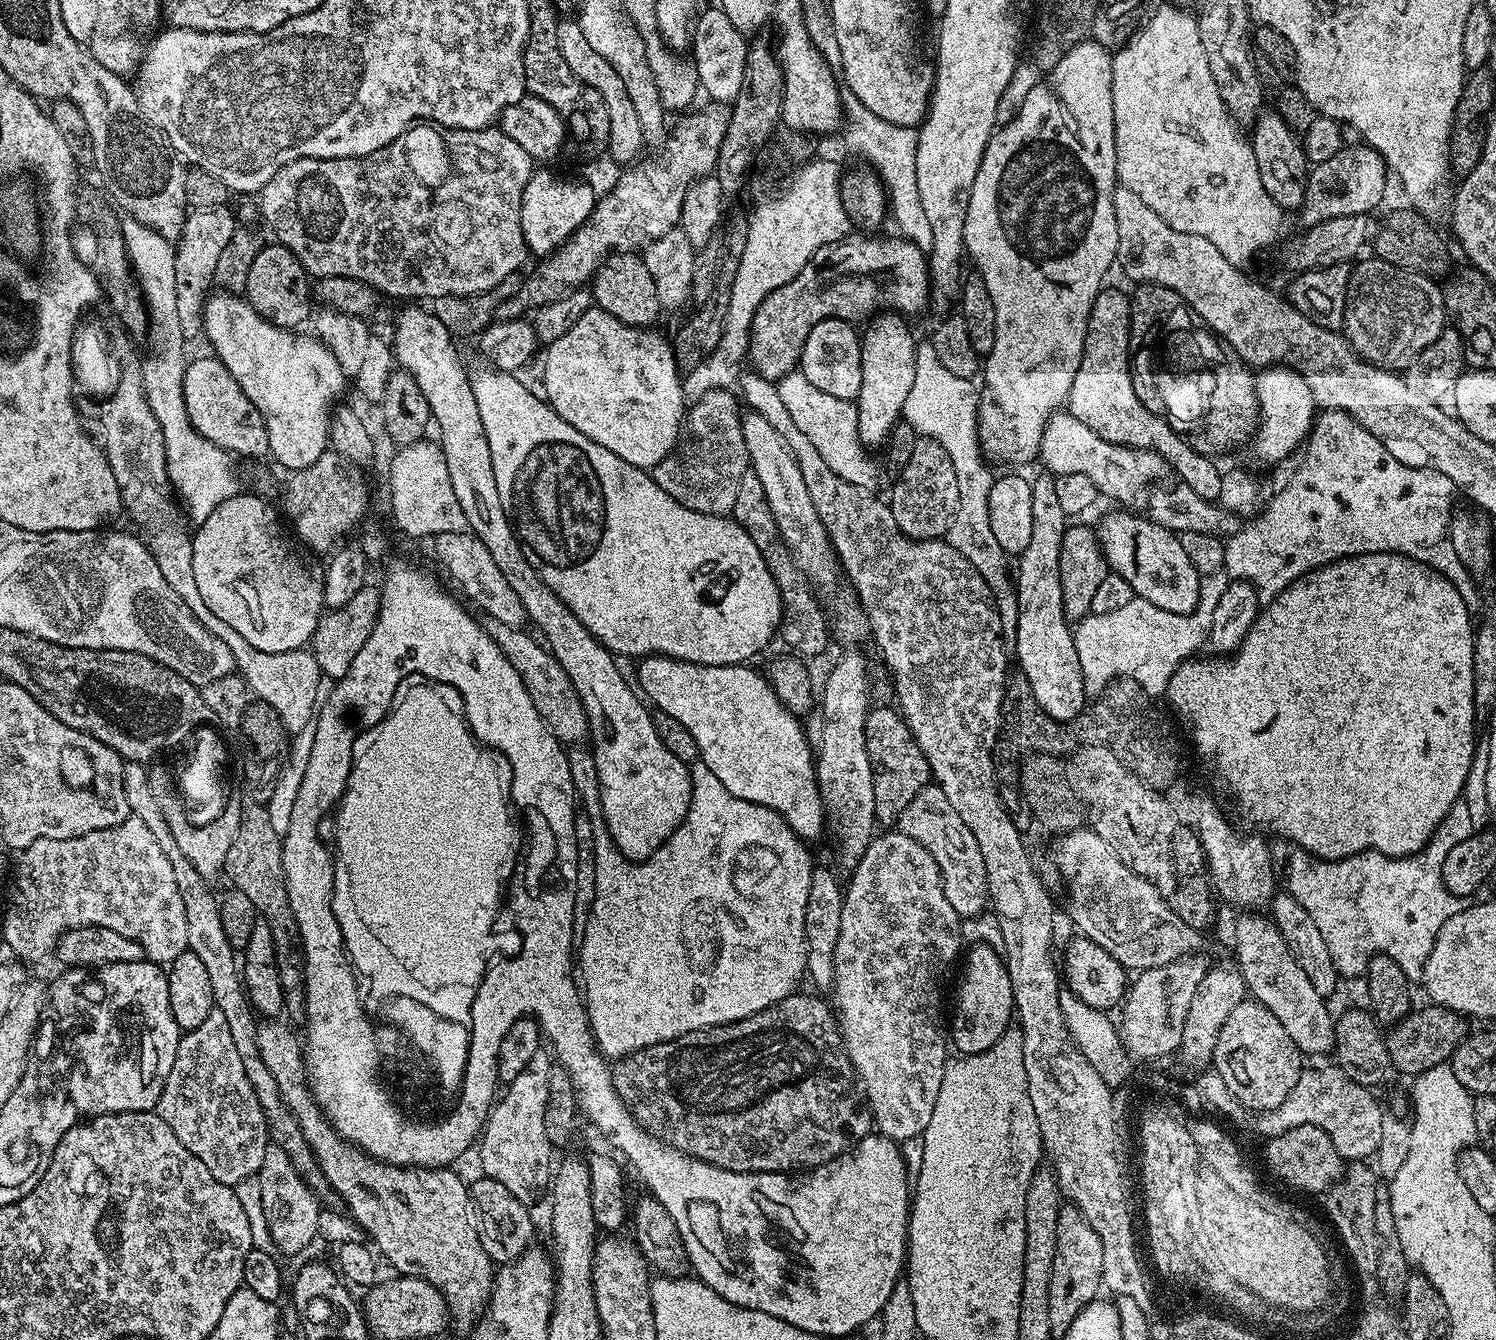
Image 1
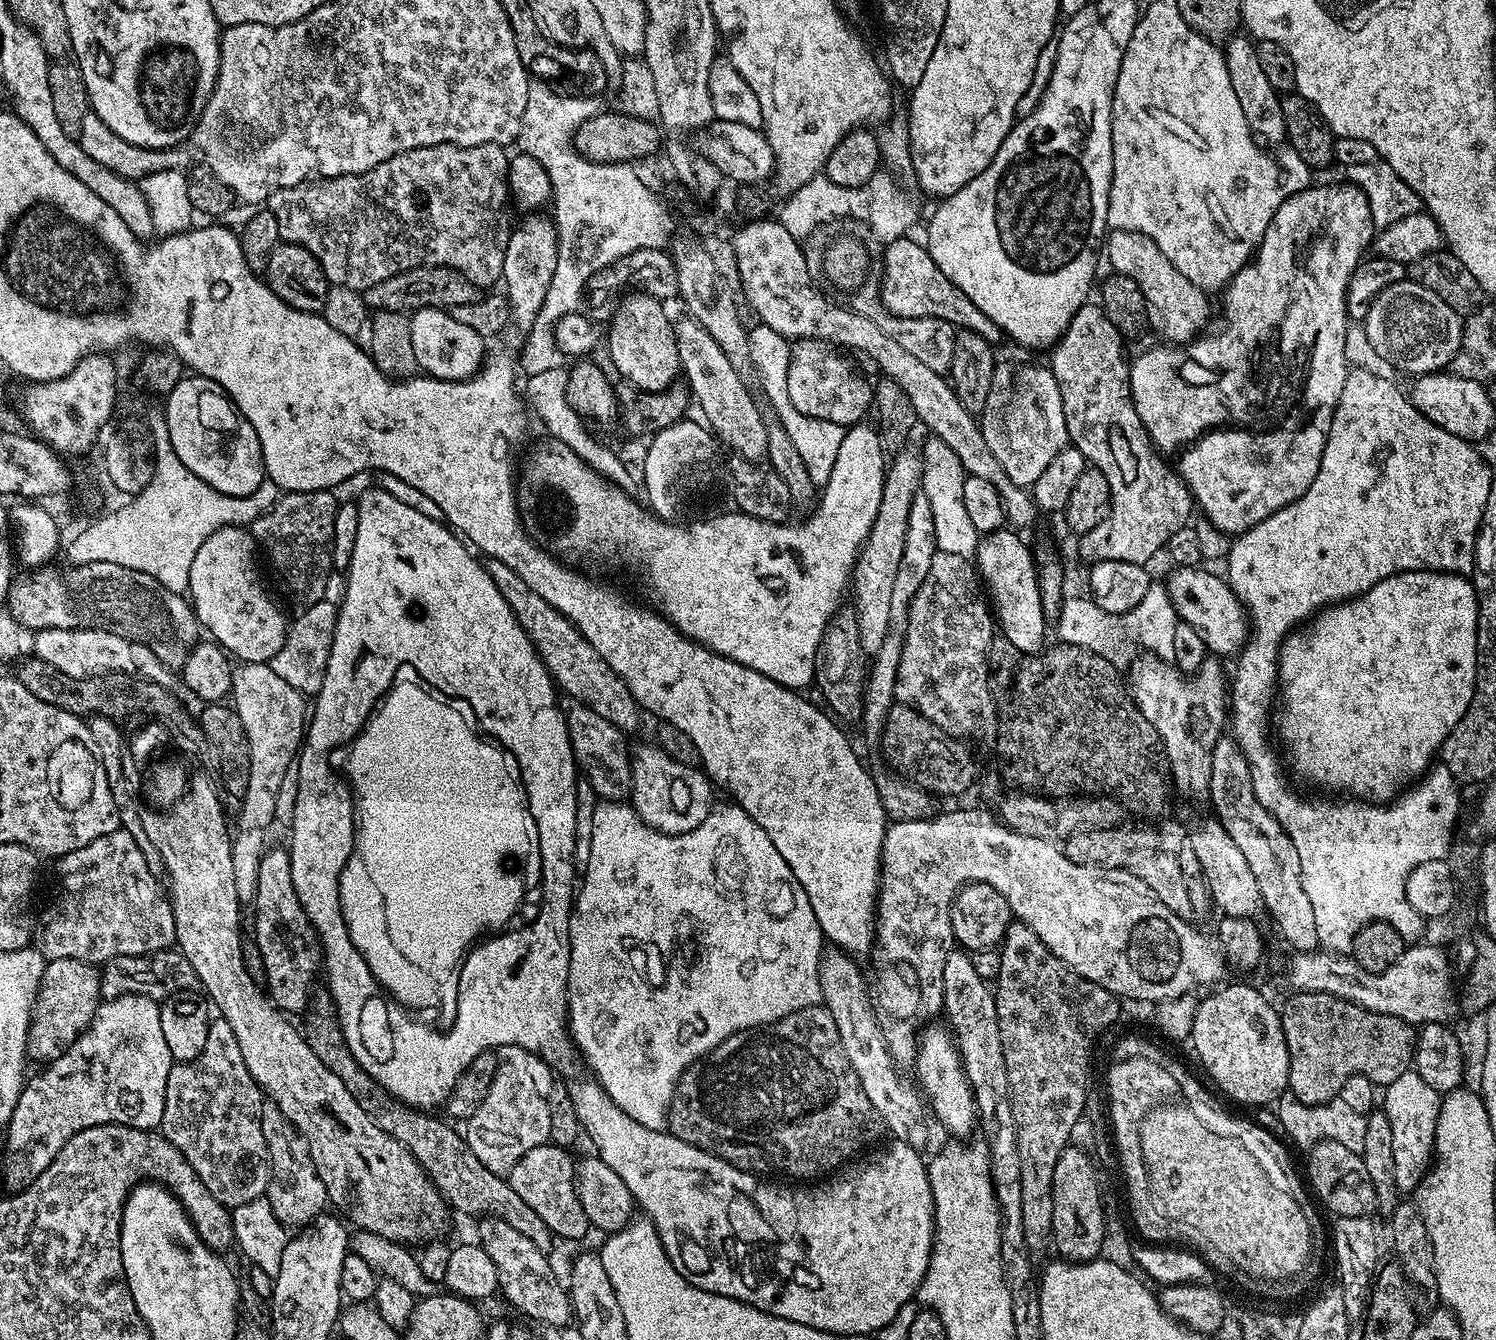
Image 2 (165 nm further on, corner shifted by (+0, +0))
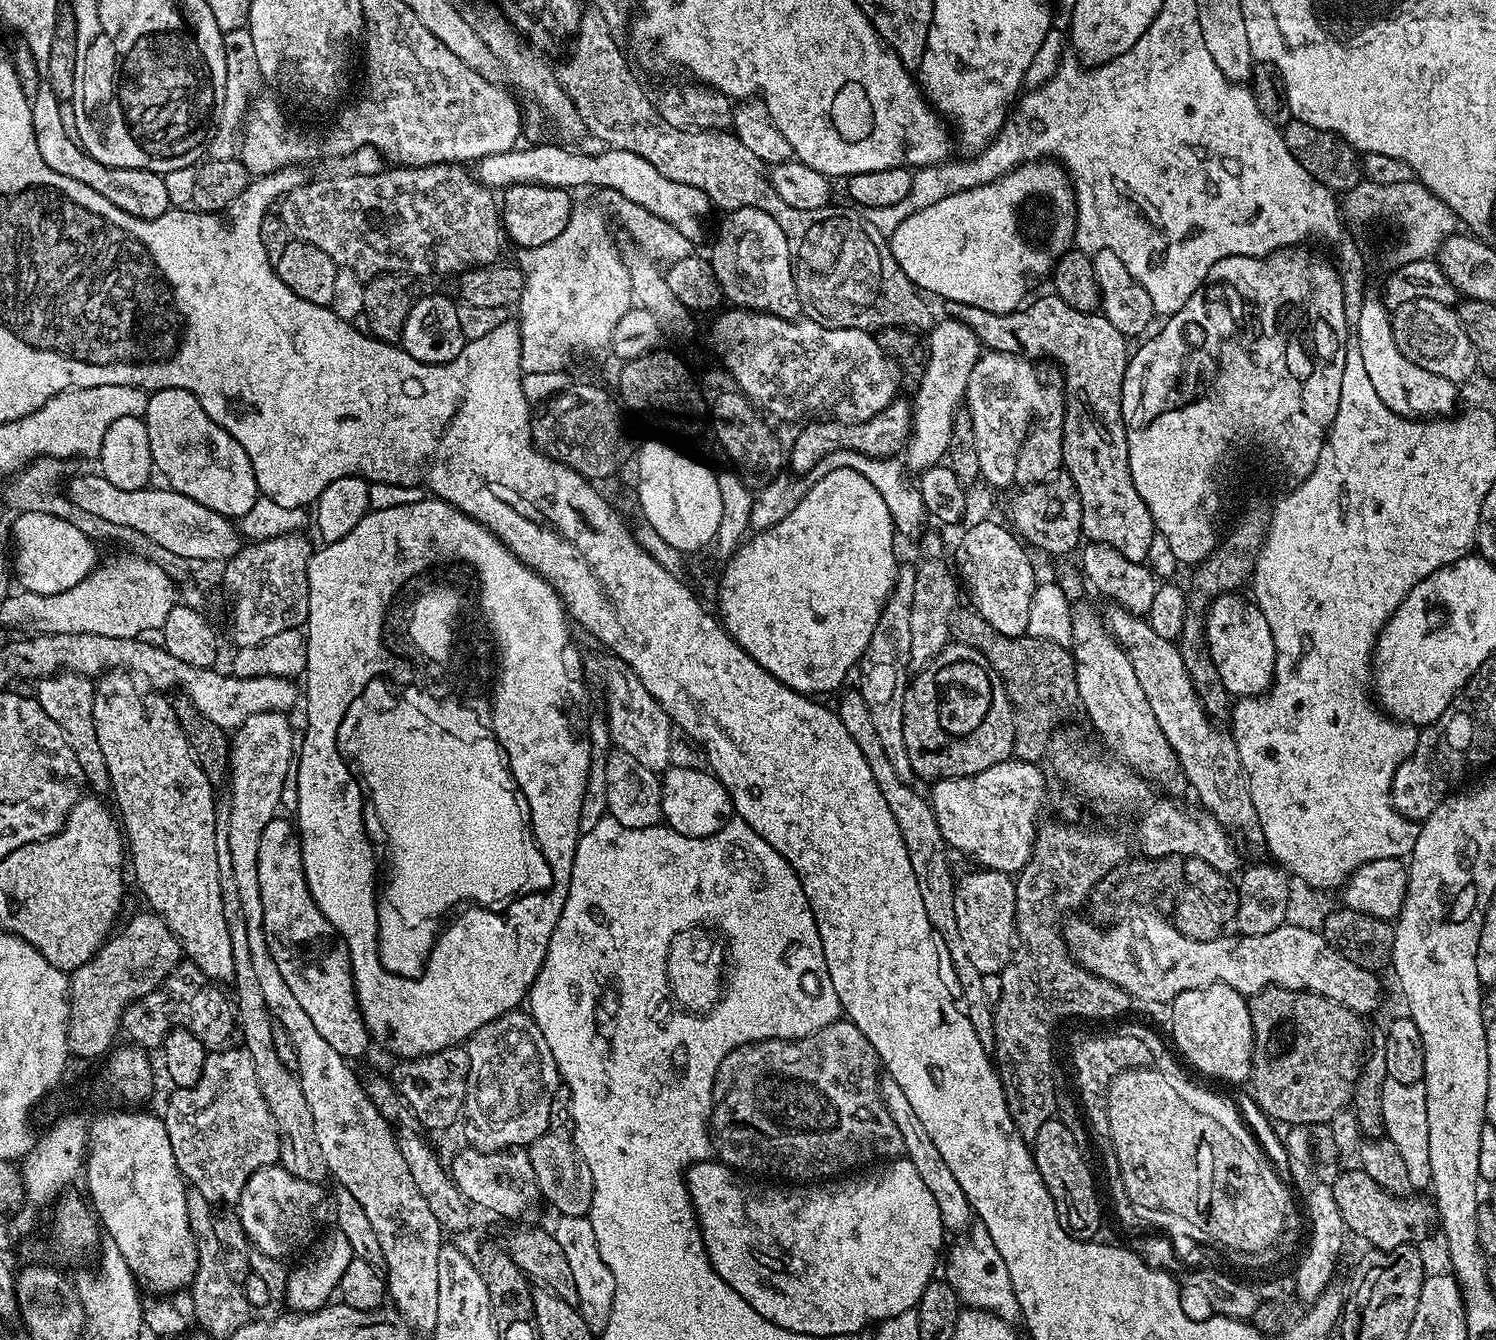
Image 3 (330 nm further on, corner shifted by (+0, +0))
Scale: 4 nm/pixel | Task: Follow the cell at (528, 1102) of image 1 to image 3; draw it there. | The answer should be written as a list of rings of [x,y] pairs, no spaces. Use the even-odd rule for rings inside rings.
[[[517,1010],[486,1022],[469,1036],[470,1074],[466,1086],[462,1125],[469,1145],[484,1152],[529,1146],[549,1130],[550,1102],[561,1087],[560,1071],[527,1011]]]

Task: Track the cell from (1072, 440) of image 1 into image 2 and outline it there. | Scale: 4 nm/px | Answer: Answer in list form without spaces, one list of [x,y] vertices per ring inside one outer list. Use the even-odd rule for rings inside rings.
[[[997,363],[990,394],[978,421],[986,443],[998,458],[1002,470],[1011,482],[1025,490],[1031,489],[1038,474],[1042,474],[1042,470],[1046,470],[1056,455],[1070,444],[1062,394],[1048,366],[1039,368],[1036,364],[1020,364],[1015,368],[1012,364]]]

